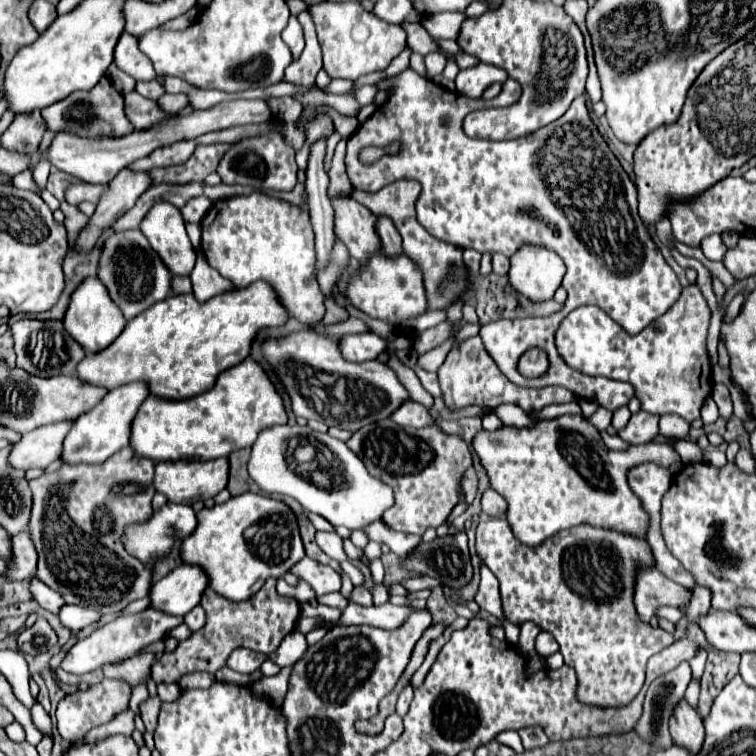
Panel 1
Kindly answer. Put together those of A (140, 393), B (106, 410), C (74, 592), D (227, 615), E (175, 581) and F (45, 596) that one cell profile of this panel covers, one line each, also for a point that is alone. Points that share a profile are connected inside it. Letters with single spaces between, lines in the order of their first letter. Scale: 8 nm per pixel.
A B
C
D
E
F

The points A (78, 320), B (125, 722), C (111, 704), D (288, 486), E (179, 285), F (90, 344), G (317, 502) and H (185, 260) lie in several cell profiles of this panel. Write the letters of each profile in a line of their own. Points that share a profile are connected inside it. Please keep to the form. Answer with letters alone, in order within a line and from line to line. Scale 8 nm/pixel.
A F
B
C
D G
E
H

